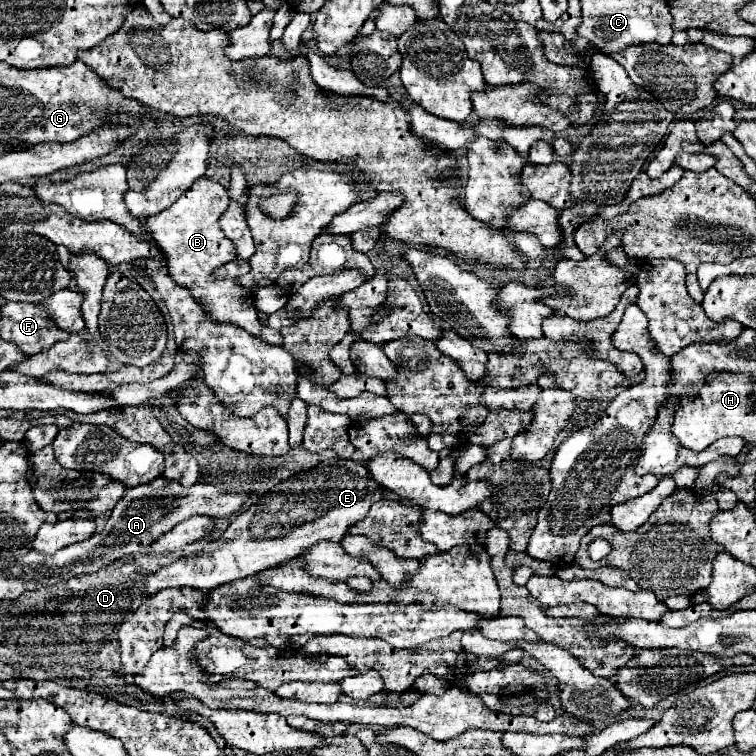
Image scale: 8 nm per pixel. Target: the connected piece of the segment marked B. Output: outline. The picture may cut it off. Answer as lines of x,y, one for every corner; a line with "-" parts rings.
201,177
187,189
173,205
163,209
157,215
147,217
147,229
153,233
155,243
163,249
167,255
167,269
169,275
183,287
191,289
191,297
205,305
205,309
211,313
215,321
223,323
235,323
243,327
245,331
259,335
265,343
281,345
283,337
279,331
269,329
261,325
257,317
257,309
253,305
253,295
239,287
235,279
213,279
211,271
223,263
235,261
235,245
223,237
223,229
219,229
219,217
225,213
229,205
229,193
227,189
213,181

